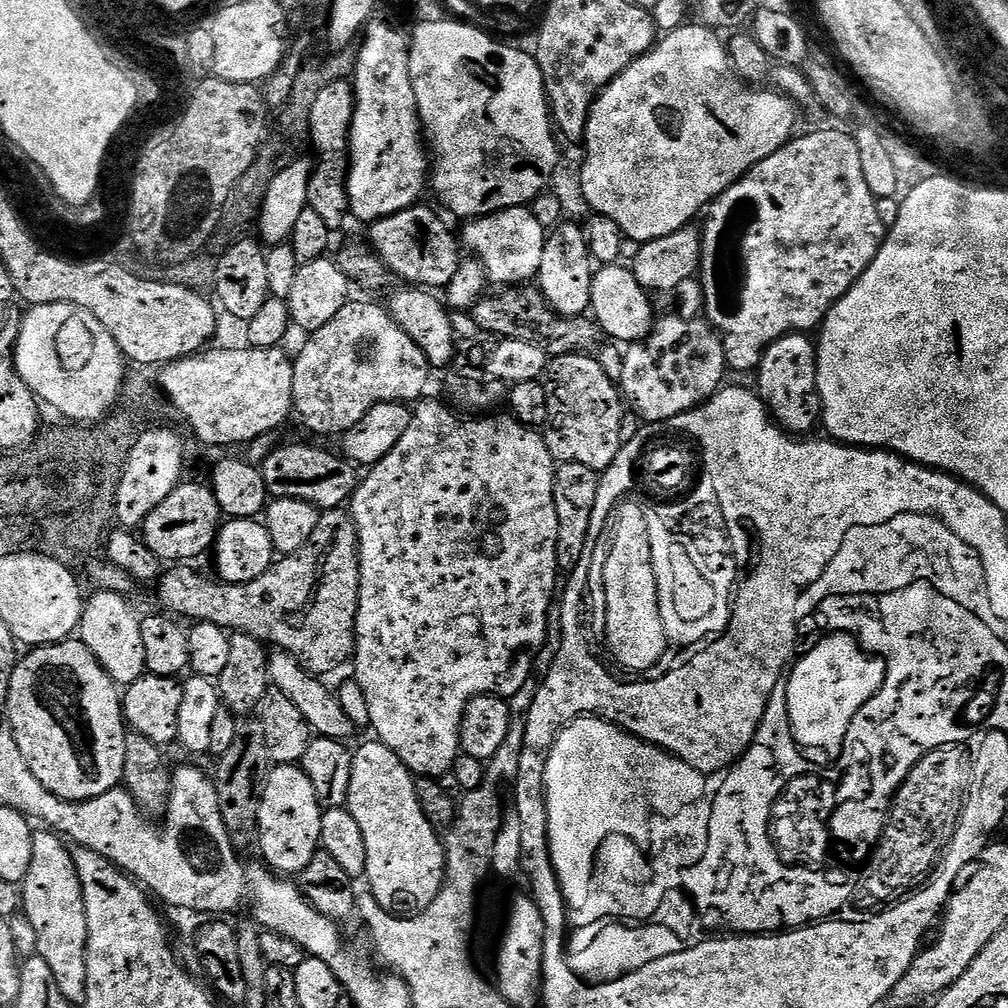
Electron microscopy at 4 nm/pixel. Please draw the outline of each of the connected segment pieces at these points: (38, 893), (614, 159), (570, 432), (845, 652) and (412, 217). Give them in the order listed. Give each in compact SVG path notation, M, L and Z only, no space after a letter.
M51 830L33 831L34 855L30 857L30 870L22 885L22 915L30 918L30 926L38 934L36 955L42 957L46 966L50 966L50 974L54 974L54 982L58 982L58 990L62 990L62 998L73 1006L83 1006L86 1002L86 906L82 898L82 886L78 878L78 870L72 861L69 845Z
M700 22L688 23L681 23L679 28L673 28L667 34L661 35L646 55L639 56L630 66L626 66L626 70L622 70L618 78L611 80L600 91L600 95L592 103L588 125L582 137L582 143L587 149L582 166L582 187L586 202L595 215L614 218L614 222L618 222L618 226L624 231L625 237L629 241L636 240L637 245L650 242L654 238L666 238L666 234L674 234L674 230L689 227L695 221L692 219L696 215L699 217L716 197L734 186L749 170L758 166L758 162L770 158L770 154L774 154L783 144L793 139L797 131L795 128L798 108L785 93L768 86L749 86L737 76L735 67L729 60L725 41L720 41L711 27L705 27Z
M571 353L549 363L546 387L548 422L542 435L553 460L560 464L582 462L595 472L605 472L618 458L624 436L626 404L618 384L606 376L595 355Z
M803 620L796 626L798 637L798 651L790 665L790 671L787 673L787 706L794 738L794 744L799 752L805 756L815 752L824 752L828 760L837 760L842 758L842 749L846 742L846 733L854 716L870 700L877 695L883 682L890 674L889 659L878 650L866 650L866 662L876 666L868 666L866 676L870 681L864 681L864 642L860 636L853 634L847 629L829 627L828 620Z
M417 202L412 207L390 214L371 225L370 244L397 277L405 283L426 290L441 290L453 285L462 267L462 244L448 224L432 208L423 208Z

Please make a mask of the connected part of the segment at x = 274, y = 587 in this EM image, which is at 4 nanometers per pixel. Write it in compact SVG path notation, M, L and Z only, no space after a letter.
M343 507L329 508L314 526L314 534L296 552L281 555L262 578L249 584L226 584L219 579L207 580L192 566L172 566L161 575L158 587L163 604L171 615L188 622L213 624L225 630L248 632L261 642L273 640L277 649L299 658L313 674L332 672L339 664L353 659L356 651L356 615L360 601L360 543L351 511Z

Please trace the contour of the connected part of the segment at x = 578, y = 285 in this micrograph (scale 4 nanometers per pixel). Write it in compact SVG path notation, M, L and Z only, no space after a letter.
M561 223L545 239L538 287L544 293L547 305L561 316L582 316L592 307L592 278L594 261L588 249L588 237L579 223Z

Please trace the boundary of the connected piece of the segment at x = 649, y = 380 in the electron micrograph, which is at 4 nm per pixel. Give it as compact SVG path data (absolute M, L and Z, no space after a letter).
M664 316L660 320L659 317L645 340L627 345L622 380L618 384L627 403L631 407L633 404L649 425L663 425L678 414L705 404L725 383L728 359L724 357L724 341L707 319L699 319Z

